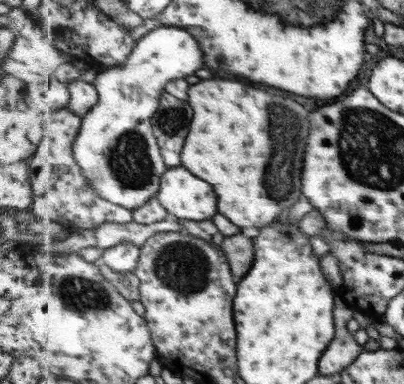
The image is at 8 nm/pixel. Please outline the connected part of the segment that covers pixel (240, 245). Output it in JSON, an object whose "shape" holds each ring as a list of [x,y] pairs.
{"shape":[[[237,233],[233,236],[227,236],[220,246],[230,261],[230,268],[233,271],[236,283],[237,279],[241,281],[249,273],[249,269],[253,267],[255,243],[251,238]]]}

